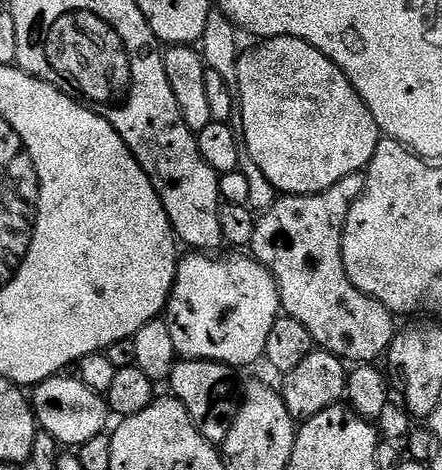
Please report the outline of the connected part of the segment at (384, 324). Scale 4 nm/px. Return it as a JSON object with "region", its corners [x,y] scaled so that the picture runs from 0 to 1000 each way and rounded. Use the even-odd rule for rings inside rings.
{"region":[[[792,368],[792,377],[774,377],[774,385],[765,385],[765,394],[747,394],[747,402],[738,402],[729,411],[710,411],[708,415],[647,415],[636,413],[627,421],[624,432],[611,447],[595,451],[581,464],[575,479],[575,504],[570,506],[570,521],[566,528],[568,549],[584,553],[600,572],[615,583],[624,600],[624,613],[633,626],[633,651],[640,668],[649,677],[679,685],[692,700],[692,709],[701,709],[708,732],[722,745],[744,747],[796,777],[812,777],[819,772],[848,774],[851,762],[867,757],[876,749],[878,738],[887,730],[900,706],[898,681],[891,677],[887,664],[876,662],[855,640],[846,640],[828,623],[819,623],[812,615],[796,604],[792,589],[778,570],[778,549],[774,547],[774,504],[778,502],[778,472],[792,453],[792,445],[801,436],[801,428],[810,428],[810,419],[824,406],[824,372],[817,368]]]}

